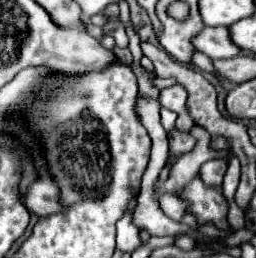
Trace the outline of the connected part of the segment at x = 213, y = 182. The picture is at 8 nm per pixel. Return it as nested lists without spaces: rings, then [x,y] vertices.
[[[209,160],[201,166],[199,178],[209,188],[219,188],[223,184],[223,176],[227,170],[227,160]]]

